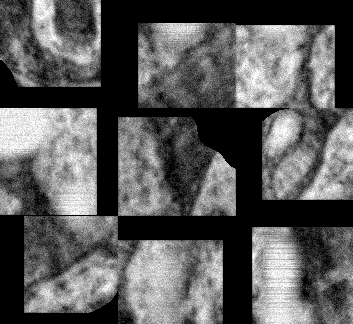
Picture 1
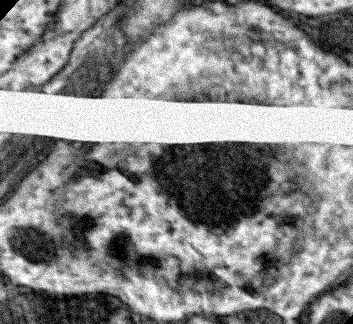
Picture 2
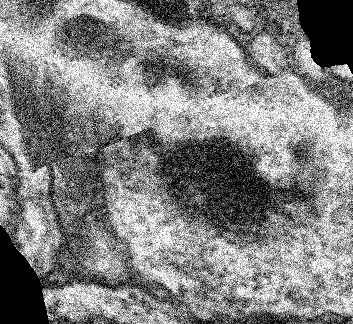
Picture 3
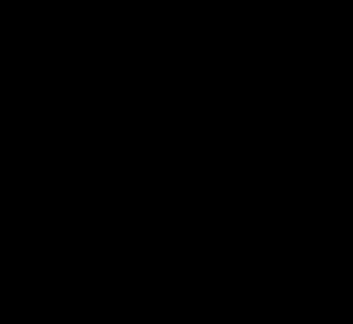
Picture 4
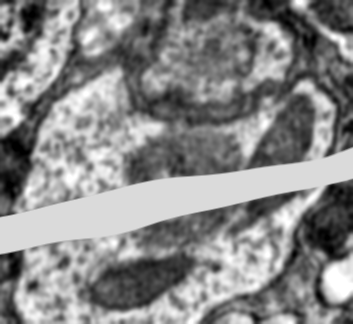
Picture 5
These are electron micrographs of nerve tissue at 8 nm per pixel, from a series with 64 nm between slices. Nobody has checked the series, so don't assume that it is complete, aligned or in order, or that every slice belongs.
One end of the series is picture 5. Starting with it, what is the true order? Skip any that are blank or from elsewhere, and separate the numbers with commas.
5, 1, 3, 2

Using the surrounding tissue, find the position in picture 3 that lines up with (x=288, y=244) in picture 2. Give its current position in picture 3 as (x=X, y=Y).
(x=313, y=173)

